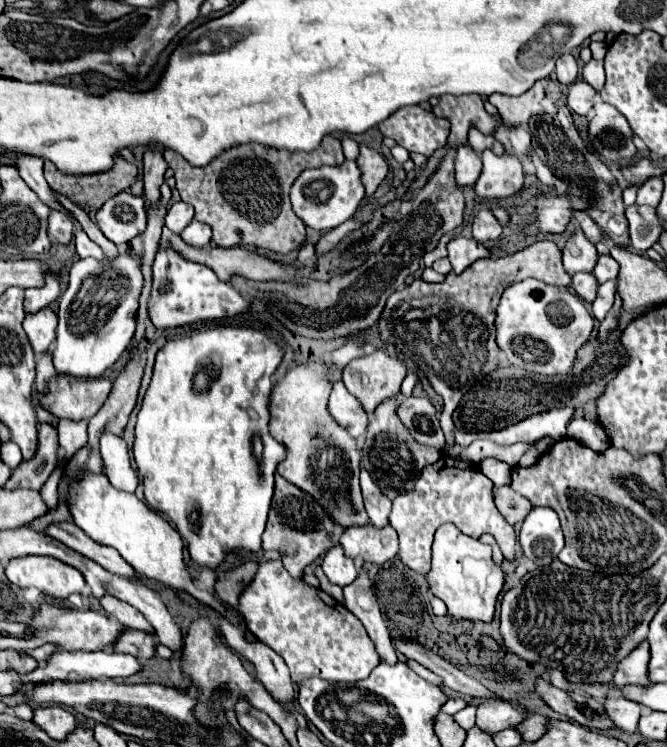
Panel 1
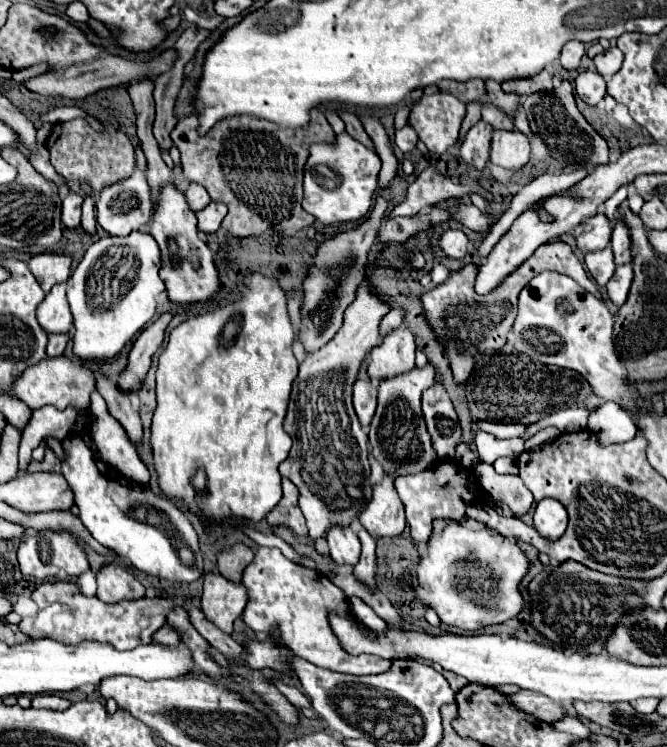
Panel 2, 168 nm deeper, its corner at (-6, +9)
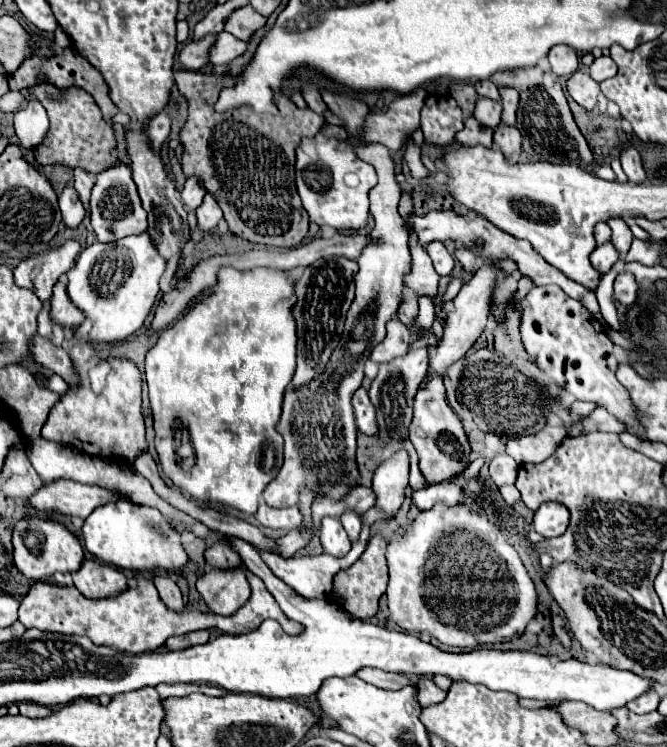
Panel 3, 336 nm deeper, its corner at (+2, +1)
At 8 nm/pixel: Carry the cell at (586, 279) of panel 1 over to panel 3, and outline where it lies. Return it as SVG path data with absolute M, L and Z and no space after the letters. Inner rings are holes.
M611 241L599 245L599 247L593 251L593 255L591 255L593 267L597 267L603 275L617 263L617 259L619 259L619 251L613 247Z

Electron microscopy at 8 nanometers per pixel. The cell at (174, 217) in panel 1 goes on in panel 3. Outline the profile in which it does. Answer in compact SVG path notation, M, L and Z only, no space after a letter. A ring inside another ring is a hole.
M189 177L189 179L185 181L183 191L181 191L181 199L185 201L185 205L187 205L189 209L197 209L197 207L201 205L205 193L207 193L207 191L205 191L205 185L201 183L201 179Z

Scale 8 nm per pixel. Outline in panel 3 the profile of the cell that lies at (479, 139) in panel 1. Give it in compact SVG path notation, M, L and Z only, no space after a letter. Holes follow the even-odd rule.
M479 97L475 103L475 117L485 123L487 127L495 129L501 123L501 103L493 99Z

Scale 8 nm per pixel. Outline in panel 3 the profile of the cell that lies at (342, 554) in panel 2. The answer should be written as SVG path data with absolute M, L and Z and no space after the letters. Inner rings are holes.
M325 517L321 521L321 529L319 529L319 537L321 537L321 545L323 551L335 557L343 557L347 555L347 551L351 549L351 541L345 535L345 529L341 527L341 521L337 517Z

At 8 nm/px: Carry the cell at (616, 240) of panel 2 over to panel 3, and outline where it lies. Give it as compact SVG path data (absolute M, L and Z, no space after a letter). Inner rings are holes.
M617 217L609 219L607 223L609 223L611 231L613 231L611 243L613 243L613 245L619 249L621 257L625 257L625 255L627 255L627 251L629 251L631 241L633 241L633 233L631 233L631 229L627 227L627 223L625 223L623 219L617 219Z

